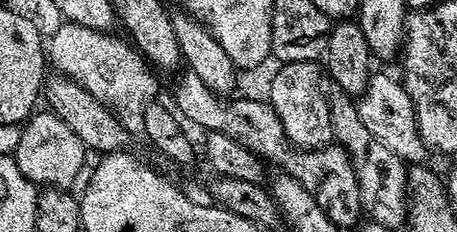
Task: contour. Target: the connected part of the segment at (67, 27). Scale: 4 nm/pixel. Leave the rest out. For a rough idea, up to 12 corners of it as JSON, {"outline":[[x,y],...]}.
{"outline":[[67,20],[53,69],[82,84],[143,135],[157,73],[115,33]]}

